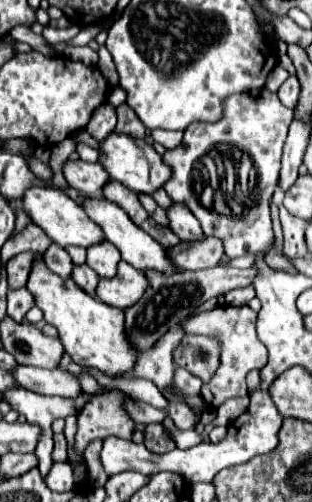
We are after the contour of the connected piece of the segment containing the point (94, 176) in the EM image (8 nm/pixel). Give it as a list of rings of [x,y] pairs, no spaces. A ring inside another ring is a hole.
[[[68,159],[62,167],[62,173],[70,187],[90,195],[100,195],[100,189],[104,187],[104,183],[110,181],[110,175],[104,171],[100,163],[84,163],[80,159],[76,161]]]

